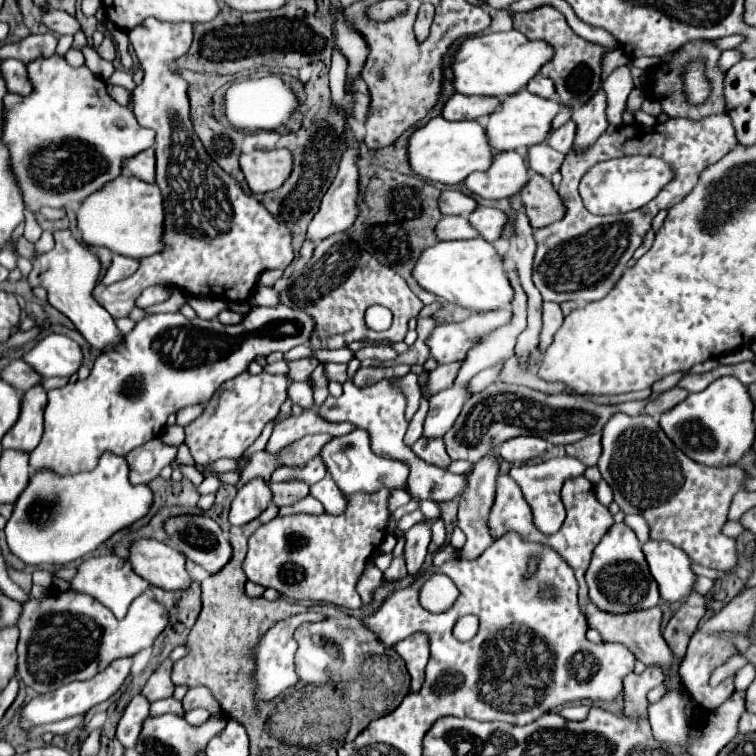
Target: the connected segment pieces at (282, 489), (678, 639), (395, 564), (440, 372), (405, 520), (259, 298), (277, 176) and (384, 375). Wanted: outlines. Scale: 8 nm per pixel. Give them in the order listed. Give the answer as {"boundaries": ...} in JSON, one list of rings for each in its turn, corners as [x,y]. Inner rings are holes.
{"boundaries":[[[[292,481],[292,483],[270,483],[270,491],[272,491],[272,501],[278,507],[284,507],[304,499],[310,493],[310,488],[303,481]]],[[[692,593],[668,621],[666,629],[662,631],[662,637],[672,647],[674,655],[684,657],[688,641],[692,633],[698,629],[698,621],[704,617],[704,613],[706,613],[706,599],[702,595]]],[[[402,555],[400,557],[396,557],[394,561],[392,561],[392,565],[384,571],[384,581],[398,581],[398,579],[402,579],[402,577],[406,577],[408,573],[406,573],[406,563],[404,563],[404,559],[402,559]]],[[[462,361],[452,363],[452,365],[440,365],[431,371],[424,397],[428,399],[430,395],[438,393],[440,389],[452,387],[452,383],[454,383],[454,379],[456,379],[456,375],[458,375],[458,367],[460,367],[460,365],[462,365]]],[[[414,511],[414,513],[404,515],[404,517],[398,521],[398,527],[400,527],[402,531],[408,531],[410,527],[414,527],[416,523],[422,523],[422,521],[426,521],[426,517],[424,517],[420,511]]],[[[256,287],[254,295],[252,295],[252,303],[266,305],[266,307],[274,307],[278,305],[278,291],[274,287]]],[[[288,149],[244,153],[240,155],[240,167],[252,193],[274,191],[290,177],[292,153]]],[[[396,365],[396,367],[360,367],[356,371],[356,375],[352,377],[352,383],[358,387],[368,387],[374,385],[382,379],[390,379],[390,377],[398,377],[398,375],[406,375],[410,369],[408,365]]]]}

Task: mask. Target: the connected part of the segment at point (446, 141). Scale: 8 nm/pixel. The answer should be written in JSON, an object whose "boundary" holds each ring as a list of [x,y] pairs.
{"boundary":[[[434,117],[412,133],[408,141],[408,159],[416,175],[456,185],[474,171],[488,171],[494,161],[494,149],[486,139],[486,129],[478,121],[448,121],[444,117]]]}

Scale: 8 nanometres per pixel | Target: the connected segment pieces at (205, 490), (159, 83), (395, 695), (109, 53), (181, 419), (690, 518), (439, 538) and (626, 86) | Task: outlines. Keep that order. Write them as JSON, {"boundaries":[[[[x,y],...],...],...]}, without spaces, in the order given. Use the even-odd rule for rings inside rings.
{"boundaries":[[[[206,477],[200,485],[198,485],[198,493],[200,495],[210,495],[210,493],[216,493],[220,487],[220,481],[216,477]]],[[[146,19],[142,25],[134,27],[128,31],[130,43],[138,55],[138,61],[144,69],[144,79],[142,83],[132,91],[132,113],[136,121],[148,129],[156,131],[156,183],[162,191],[164,197],[164,211],[166,211],[166,221],[164,221],[164,243],[166,249],[162,253],[150,255],[140,259],[138,271],[122,279],[114,285],[98,285],[94,291],[94,297],[98,303],[108,309],[108,313],[114,319],[126,317],[132,307],[136,297],[150,285],[158,283],[170,283],[182,289],[188,295],[212,295],[212,297],[222,297],[228,301],[244,303],[250,299],[254,285],[258,281],[258,275],[268,271],[268,269],[286,269],[292,259],[294,259],[294,249],[292,249],[292,235],[290,229],[274,219],[258,199],[252,195],[246,195],[242,191],[242,185],[226,175],[214,159],[206,153],[202,141],[194,133],[192,121],[190,121],[190,101],[188,101],[188,83],[178,77],[174,69],[168,65],[182,57],[192,43],[192,25],[190,23],[168,23],[168,21],[158,21],[158,19]]],[[[272,503],[248,525],[230,527],[234,555],[220,573],[200,583],[202,611],[188,635],[190,653],[174,663],[172,681],[174,685],[186,687],[210,687],[224,715],[242,723],[246,733],[254,735],[254,739],[262,739],[262,743],[254,743],[258,755],[262,755],[266,747],[274,747],[274,751],[326,751],[326,755],[330,755],[330,751],[338,751],[338,747],[344,745],[346,737],[356,737],[370,721],[390,713],[410,691],[410,675],[394,647],[382,647],[360,619],[326,605],[318,609],[326,615],[324,621],[298,627],[298,683],[278,695],[274,703],[254,703],[254,647],[258,647],[258,639],[262,639],[270,627],[296,613],[294,605],[286,607],[288,601],[284,599],[250,599],[244,592],[247,578],[242,571],[242,559],[246,557],[248,537],[262,523],[274,519],[276,513],[278,507]],[[306,671],[314,671],[314,679],[308,675],[306,681]]],[[[108,33],[104,35],[104,41],[96,47],[96,51],[98,51],[98,55],[100,55],[102,59],[114,61],[114,57],[116,57],[116,45],[114,45],[114,41],[112,41],[112,37],[110,37]]],[[[201,403],[179,410],[176,414],[176,423],[185,427],[194,419],[198,418],[205,410],[206,404]]],[[[616,413],[610,423],[602,429],[602,455],[598,459],[598,469],[602,473],[602,479],[612,487],[614,501],[620,505],[620,511],[624,515],[638,513],[642,515],[650,525],[650,537],[658,541],[670,541],[672,545],[680,547],[694,563],[700,563],[710,569],[728,571],[736,565],[736,541],[722,535],[722,525],[726,523],[726,513],[730,507],[732,497],[742,491],[742,483],[746,479],[746,473],[736,467],[706,467],[690,457],[686,457],[660,429],[658,421],[650,415],[624,415]]],[[[442,519],[434,521],[432,527],[430,527],[430,531],[432,531],[432,541],[430,541],[428,551],[430,551],[430,553],[436,553],[436,551],[444,545],[444,541],[446,541],[446,527],[444,527],[444,521],[442,521]]],[[[620,67],[604,81],[604,91],[608,95],[608,121],[616,127],[622,125],[622,111],[626,109],[626,99],[634,89],[634,81],[628,67]]]]}

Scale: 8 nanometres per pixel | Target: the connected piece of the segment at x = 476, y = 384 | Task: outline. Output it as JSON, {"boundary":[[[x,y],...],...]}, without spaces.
{"boundary":[[[502,363],[496,365],[496,367],[490,367],[486,371],[480,371],[474,379],[470,379],[470,383],[468,383],[468,395],[474,395],[474,393],[482,391],[484,387],[488,387],[490,383],[494,383],[498,373],[500,373],[500,369],[502,369]]]}

